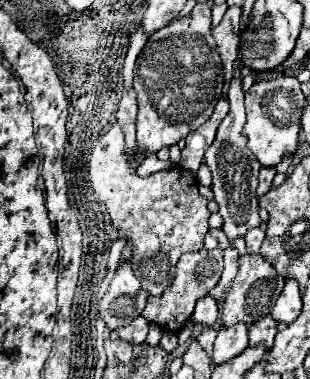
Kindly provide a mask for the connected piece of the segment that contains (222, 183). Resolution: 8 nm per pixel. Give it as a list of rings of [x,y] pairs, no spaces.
[[[236,61],[236,69],[234,69],[234,79],[230,83],[228,89],[228,101],[230,101],[230,111],[226,115],[226,119],[220,123],[218,133],[214,143],[208,147],[204,161],[212,171],[212,193],[220,205],[220,215],[224,219],[224,233],[230,241],[230,247],[224,249],[224,273],[220,283],[212,289],[212,297],[220,303],[226,289],[230,287],[232,279],[236,277],[238,271],[238,249],[234,247],[234,241],[238,237],[244,237],[248,233],[248,229],[258,227],[260,225],[260,215],[258,215],[258,199],[256,199],[256,185],[258,185],[258,171],[260,171],[260,163],[256,161],[256,157],[248,151],[246,147],[246,137],[242,135],[244,123],[246,123],[246,113],[244,113],[244,91],[240,85],[240,61]]]

